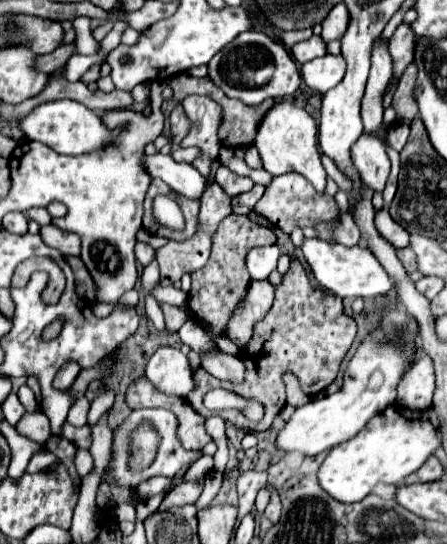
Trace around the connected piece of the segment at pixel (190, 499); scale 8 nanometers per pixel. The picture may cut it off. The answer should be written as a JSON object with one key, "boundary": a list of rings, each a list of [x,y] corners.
{"boundary":[[[203,479],[177,485],[177,487],[169,493],[169,497],[163,499],[161,511],[169,511],[169,509],[173,509],[173,507],[183,507],[183,505],[193,505],[193,503],[199,499],[201,491],[203,491]]]}

